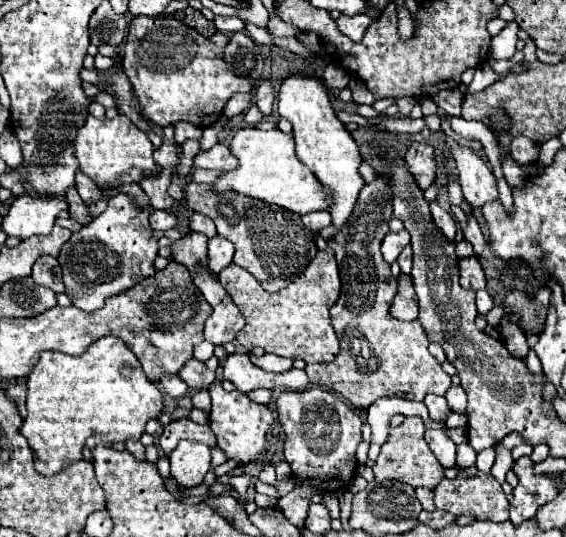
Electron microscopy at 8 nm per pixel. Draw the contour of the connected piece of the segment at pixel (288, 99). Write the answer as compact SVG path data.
M288 75L278 91L278 113L282 119L288 119L294 127L298 159L316 175L322 187L330 191L328 195L332 197L332 201L326 209L332 215L332 225L336 229L342 229L342 225L350 219L354 211L360 189L364 187L364 179L358 173L362 157L352 135L334 115L326 87L316 77Z

